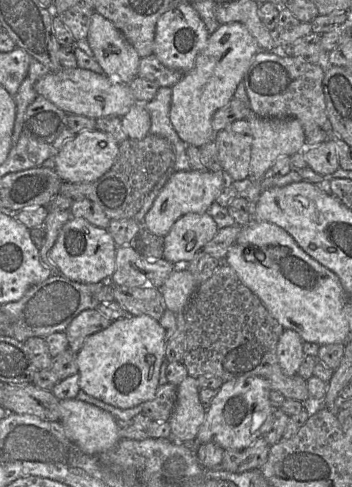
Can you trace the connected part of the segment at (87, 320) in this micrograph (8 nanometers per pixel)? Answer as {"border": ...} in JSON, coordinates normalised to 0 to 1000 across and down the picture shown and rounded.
{"border":[[[270,632],[233,639],[182,680],[193,698],[193,717],[216,725],[224,723],[256,688],[304,674],[315,663],[318,657]]]}

